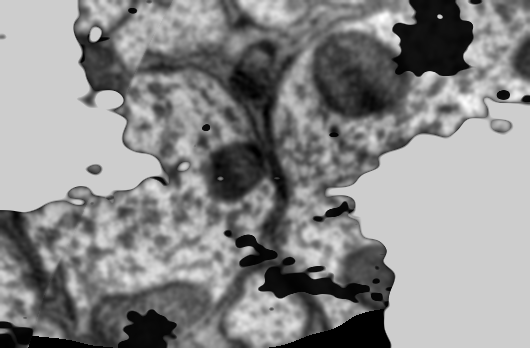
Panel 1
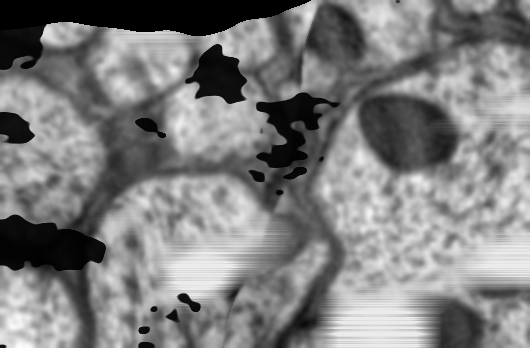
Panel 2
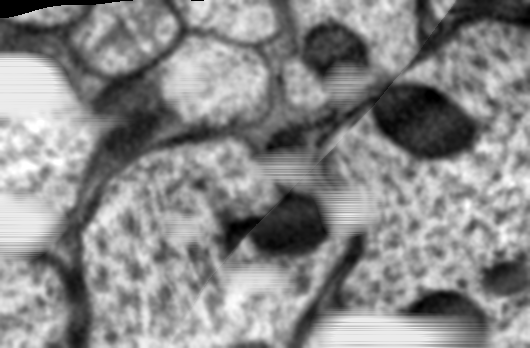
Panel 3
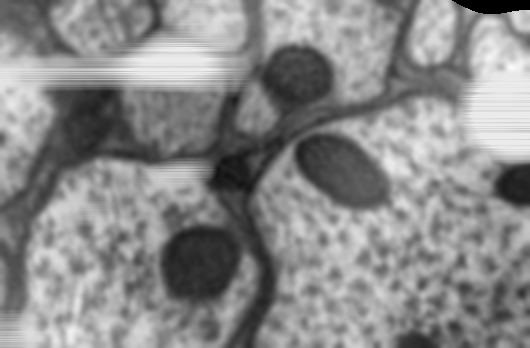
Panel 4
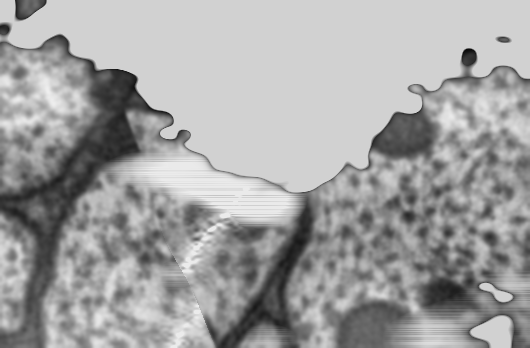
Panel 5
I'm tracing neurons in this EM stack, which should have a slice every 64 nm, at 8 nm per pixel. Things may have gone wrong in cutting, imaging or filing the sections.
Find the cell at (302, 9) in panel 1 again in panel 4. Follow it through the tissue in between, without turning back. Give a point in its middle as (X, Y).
(253, 112)

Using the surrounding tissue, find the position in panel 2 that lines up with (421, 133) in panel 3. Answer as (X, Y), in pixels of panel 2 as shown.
(404, 145)

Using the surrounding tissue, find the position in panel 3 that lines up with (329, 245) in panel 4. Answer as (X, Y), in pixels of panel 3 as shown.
(406, 204)

